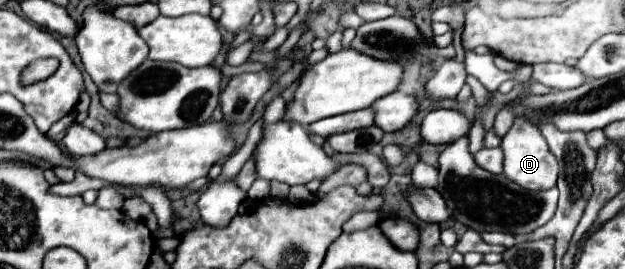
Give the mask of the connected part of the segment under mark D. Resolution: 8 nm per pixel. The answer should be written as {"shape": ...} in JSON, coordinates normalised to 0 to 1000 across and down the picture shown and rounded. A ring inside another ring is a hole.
{"shape":[[[826,442],[816,487],[803,509],[803,561],[806,561],[806,651],[826,673],[832,695],[848,710],[870,710],[890,688],[893,665],[893,599],[877,554],[864,480],[851,465],[845,442]]]}

